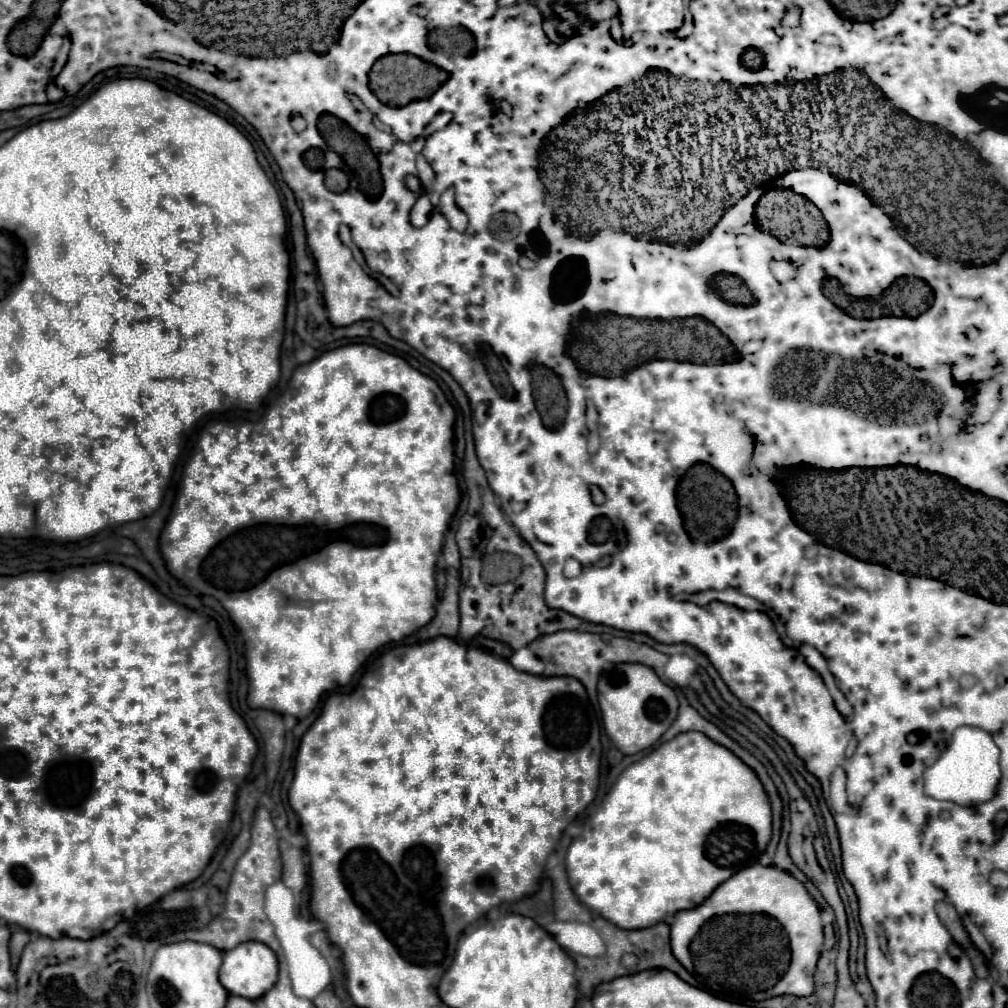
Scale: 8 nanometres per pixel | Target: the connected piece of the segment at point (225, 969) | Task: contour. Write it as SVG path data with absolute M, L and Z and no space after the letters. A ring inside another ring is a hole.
M245 941L245 943L225 951L223 965L219 969L219 979L221 979L221 985L231 995L241 995L241 997L247 997L247 999L257 999L265 991L269 991L269 987L273 987L273 983L277 981L277 957L275 957L275 953L265 943Z

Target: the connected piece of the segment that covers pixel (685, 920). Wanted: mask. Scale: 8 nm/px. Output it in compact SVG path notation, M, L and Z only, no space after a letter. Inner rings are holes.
M755 863L751 867L737 871L733 879L727 879L725 883L721 883L721 887L717 887L717 891L713 891L713 895L701 907L695 907L693 911L679 911L671 925L671 949L677 961L687 971L693 973L693 961L689 955L691 939L699 933L705 921L717 915L727 915L727 913L767 913L775 917L789 935L791 963L787 973L771 989L759 991L751 999L767 999L767 997L787 995L787 993L797 997L807 997L813 993L813 973L815 973L815 965L823 945L823 925L819 919L819 907L815 905L815 901L811 899L811 895L807 893L801 881L797 881L793 875L777 867L763 867Z

